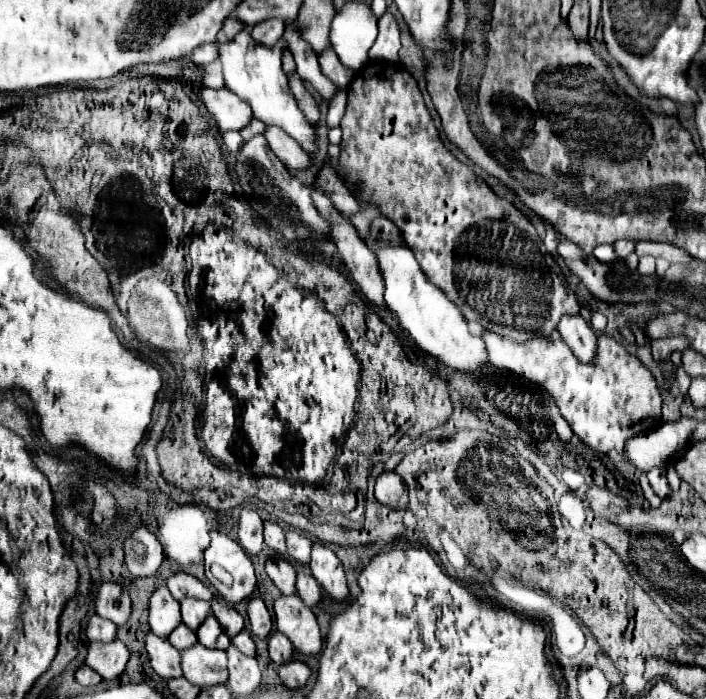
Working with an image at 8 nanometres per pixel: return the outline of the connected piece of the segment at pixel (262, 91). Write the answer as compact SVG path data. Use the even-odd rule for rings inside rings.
M242 28L232 40L224 40L224 42L218 40L216 48L218 48L218 60L222 62L222 76L224 76L226 88L238 94L238 98L250 102L254 116L258 120L262 120L264 124L280 126L294 140L298 140L298 144L306 152L316 152L314 130L310 122L306 120L306 116L298 110L296 100L290 94L288 80L284 78L280 54L282 54L282 48L286 48L286 42L280 40L274 46L262 46L260 42L254 42L254 38L250 36L250 28Z

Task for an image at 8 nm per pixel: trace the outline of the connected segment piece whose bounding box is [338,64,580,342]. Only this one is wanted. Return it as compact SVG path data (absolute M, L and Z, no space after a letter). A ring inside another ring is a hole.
M378 64L362 68L350 84L348 108L340 128L342 142L338 162L342 162L342 170L347 175L346 188L357 199L376 206L402 230L406 244L414 250L418 262L422 262L422 270L426 270L430 282L446 292L468 322L504 338L524 342L530 338L550 336L558 328L558 318L566 314L580 314L576 292L568 288L566 278L556 276L550 268L546 268L544 254L548 252L544 250L538 234L534 234L526 224L524 214L516 208L506 210L504 206L512 206L512 202L506 198L494 198L496 194L486 186L486 182L468 182L470 170L440 140L440 134L424 106L418 84L406 70ZM358 182L359 188L353 190L353 185ZM498 228L506 238L494 238ZM470 254L538 254L538 262L532 264L532 260L526 260L526 264L514 264L504 260L498 264Z

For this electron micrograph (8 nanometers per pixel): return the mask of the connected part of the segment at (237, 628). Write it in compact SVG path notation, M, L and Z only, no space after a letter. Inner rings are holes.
M212 600L212 614L218 618L228 638L234 638L234 634L240 634L244 630L244 618L234 608Z

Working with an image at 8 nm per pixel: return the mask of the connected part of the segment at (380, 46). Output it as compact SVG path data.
M384 14L378 20L378 38L370 48L370 60L396 62L398 50L400 50L400 34L396 18L392 14Z

